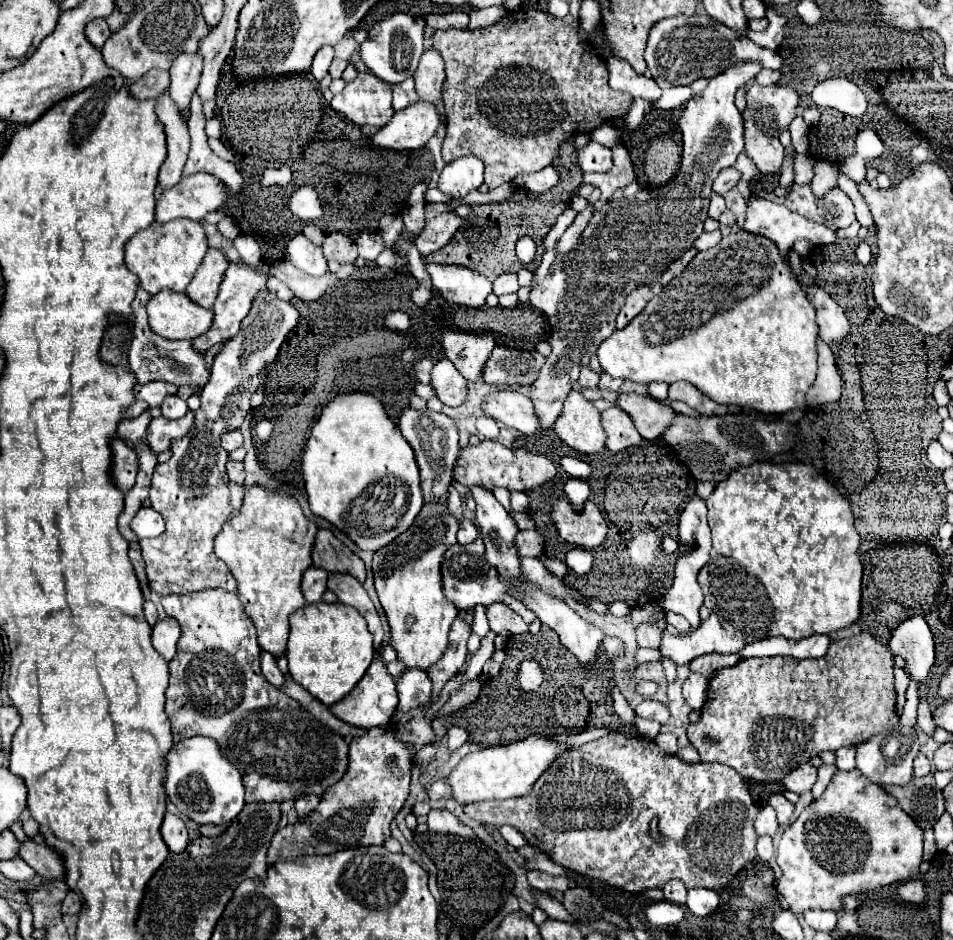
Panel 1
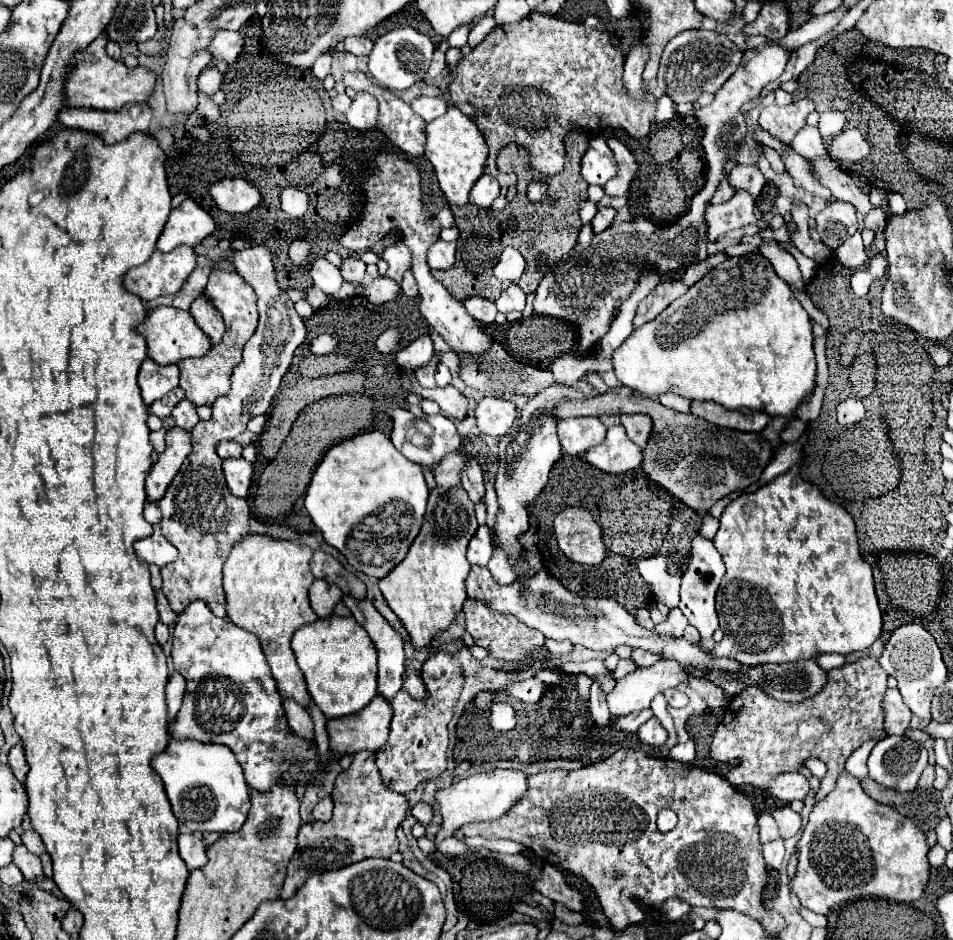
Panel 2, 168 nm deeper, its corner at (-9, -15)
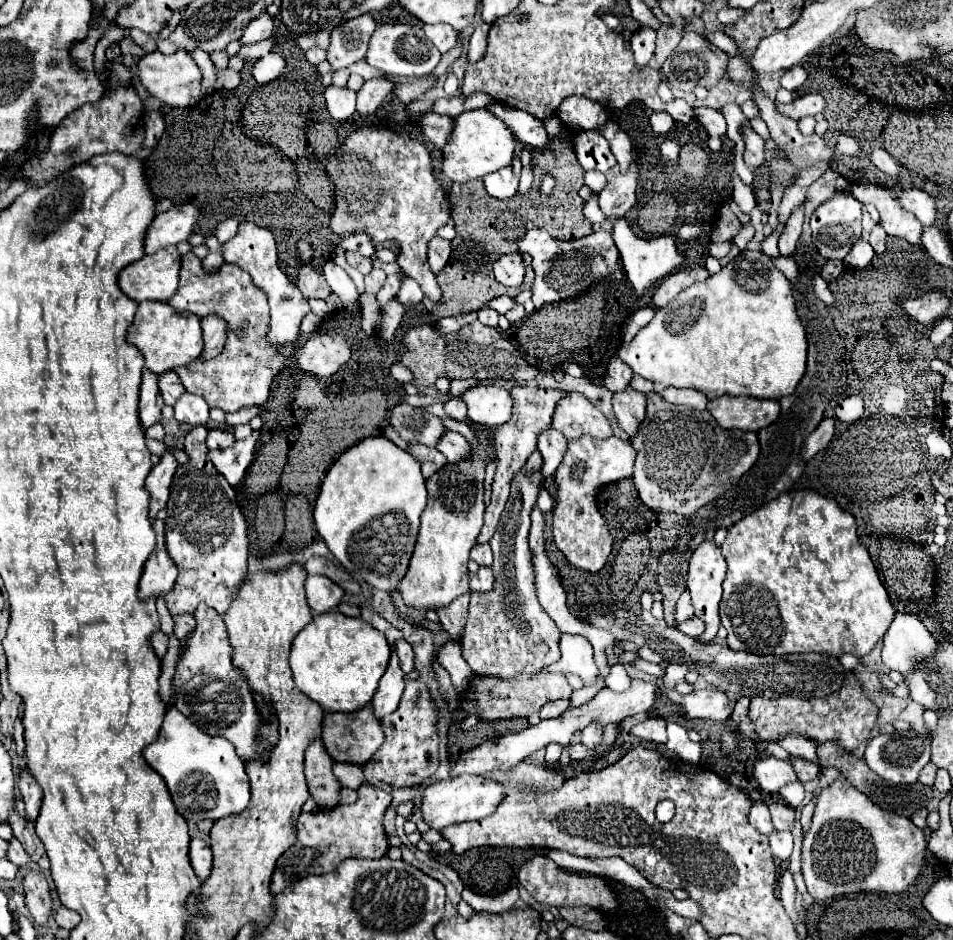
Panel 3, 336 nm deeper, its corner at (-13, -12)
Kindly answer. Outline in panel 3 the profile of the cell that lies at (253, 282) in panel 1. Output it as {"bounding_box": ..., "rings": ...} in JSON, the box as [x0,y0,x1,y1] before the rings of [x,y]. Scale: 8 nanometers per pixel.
{"bounding_box":[167,252,351,412],"rings":[[[189,252],[185,256],[181,256],[181,272],[179,272],[179,288],[173,294],[171,302],[167,300],[167,304],[171,304],[177,312],[191,312],[199,318],[205,316],[219,316],[227,322],[227,340],[223,346],[223,352],[213,358],[213,360],[193,360],[187,366],[175,368],[175,374],[179,376],[181,384],[185,386],[187,392],[191,394],[199,394],[205,398],[205,402],[209,404],[209,408],[221,408],[223,412],[237,412],[243,406],[255,406],[255,404],[263,404],[269,398],[269,388],[273,378],[287,370],[287,368],[297,368],[301,372],[313,374],[315,378],[329,378],[335,372],[339,372],[347,360],[351,358],[351,348],[349,347],[346,339],[338,334],[335,335],[317,335],[309,339],[304,346],[293,346],[293,344],[283,344],[281,348],[275,344],[269,344],[267,340],[267,332],[269,332],[269,304],[267,304],[267,296],[265,292],[261,292],[251,276],[247,272],[243,272],[241,268],[233,266],[233,264],[223,264],[221,270],[207,274],[203,272],[201,260]]]}

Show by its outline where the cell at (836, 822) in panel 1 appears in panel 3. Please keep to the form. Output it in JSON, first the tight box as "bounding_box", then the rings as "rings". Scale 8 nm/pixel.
{"bounding_box":[801,776,927,902],"rings":[[[839,776],[817,798],[811,826],[803,836],[801,872],[803,880],[823,872],[823,878],[805,880],[807,890],[817,902],[859,890],[903,892],[919,876],[925,850],[927,842],[921,828],[905,816],[879,808]]]}

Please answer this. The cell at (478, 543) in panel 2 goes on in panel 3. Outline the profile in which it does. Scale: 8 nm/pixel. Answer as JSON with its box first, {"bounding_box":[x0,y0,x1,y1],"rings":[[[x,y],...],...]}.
{"bounding_box":[471,544,493,566],"rings":[[[475,544],[471,552],[471,560],[475,560],[479,566],[491,566],[493,564],[493,554],[489,544]]]}

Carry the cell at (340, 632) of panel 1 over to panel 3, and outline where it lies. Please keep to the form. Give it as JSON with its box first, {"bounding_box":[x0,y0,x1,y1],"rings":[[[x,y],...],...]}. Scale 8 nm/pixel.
{"bounding_box":[291,610,391,712],"rings":[[[331,610],[325,614],[319,614],[311,620],[309,626],[305,626],[293,640],[291,646],[291,672],[297,688],[311,700],[315,700],[325,712],[355,712],[369,704],[373,698],[379,678],[385,674],[385,668],[391,658],[391,646],[383,632],[371,628],[371,624],[365,624],[361,618],[349,618],[341,614],[339,610]]]}

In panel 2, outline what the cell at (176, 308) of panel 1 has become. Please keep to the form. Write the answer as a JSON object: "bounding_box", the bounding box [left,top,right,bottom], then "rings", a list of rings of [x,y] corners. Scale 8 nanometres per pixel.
{"bounding_box":[141,307,211,365],"rings":[[[175,307],[153,309],[145,317],[145,321],[141,323],[141,333],[147,339],[149,357],[159,365],[179,363],[181,359],[187,359],[187,357],[201,357],[211,347],[209,337],[201,331],[201,327],[197,327],[193,315],[189,311],[181,311],[181,309],[175,309]]]}

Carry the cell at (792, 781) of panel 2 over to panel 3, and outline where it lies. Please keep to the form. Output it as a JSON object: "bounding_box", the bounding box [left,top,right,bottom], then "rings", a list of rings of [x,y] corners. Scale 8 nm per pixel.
{"bounding_box":[753,756,797,792],"rings":[[[761,756],[753,762],[753,776],[757,778],[759,786],[765,792],[779,792],[781,786],[787,782],[797,780],[793,766],[785,760],[773,758],[773,756]]]}

